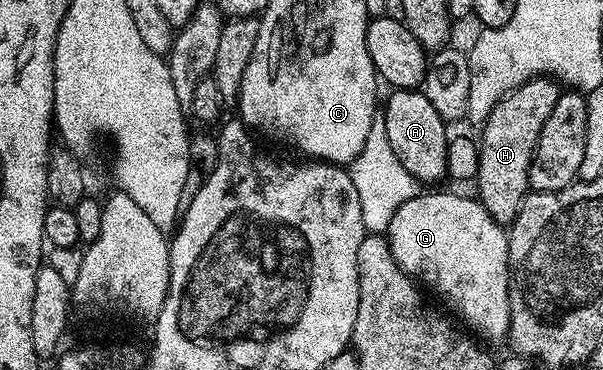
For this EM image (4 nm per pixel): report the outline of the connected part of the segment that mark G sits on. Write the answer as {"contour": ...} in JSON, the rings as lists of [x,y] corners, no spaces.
{"contour":[[[427,191],[420,192],[418,197],[409,199],[409,203],[401,203],[401,207],[397,207],[397,215],[393,215],[393,223],[389,223],[385,234],[395,262],[412,279],[424,286],[427,284],[441,300],[447,301],[448,307],[464,321],[462,324],[472,334],[480,333],[475,335],[484,342],[499,341],[502,337],[504,340],[509,334],[507,235],[508,230],[496,223],[474,196],[462,197],[459,193]]]}

